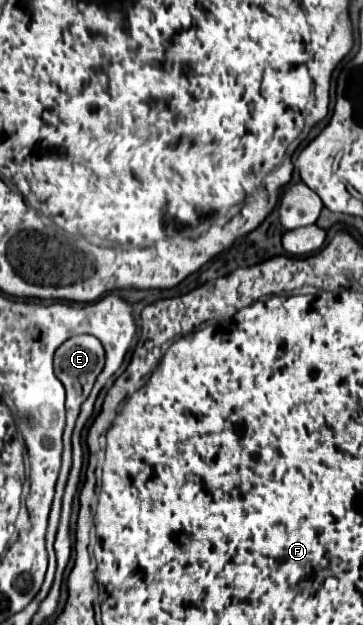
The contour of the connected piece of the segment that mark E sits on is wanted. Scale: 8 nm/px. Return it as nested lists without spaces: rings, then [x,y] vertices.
[[[75,335],[71,339],[67,339],[55,353],[55,375],[59,377],[59,381],[63,383],[65,391],[67,391],[67,429],[65,429],[65,437],[71,437],[71,431],[75,427],[75,421],[81,413],[81,405],[87,401],[99,373],[105,367],[105,349],[103,345],[93,337],[93,335]]]

